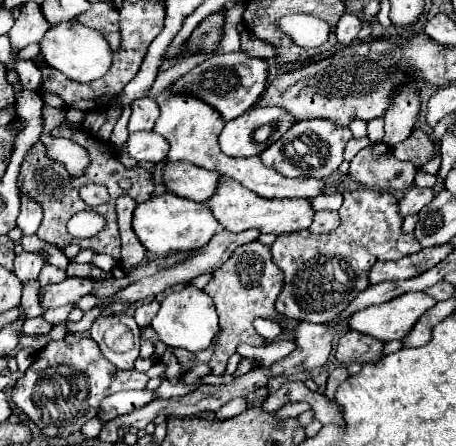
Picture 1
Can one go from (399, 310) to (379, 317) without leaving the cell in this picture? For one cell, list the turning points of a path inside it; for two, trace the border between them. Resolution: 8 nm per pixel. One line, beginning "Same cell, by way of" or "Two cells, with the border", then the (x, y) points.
Same cell, by way of (389, 310)

